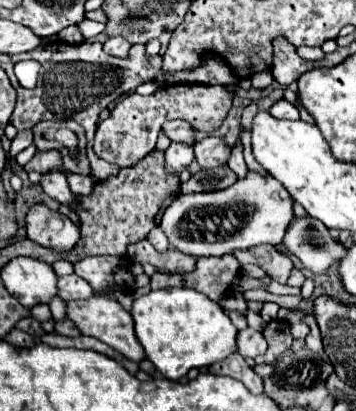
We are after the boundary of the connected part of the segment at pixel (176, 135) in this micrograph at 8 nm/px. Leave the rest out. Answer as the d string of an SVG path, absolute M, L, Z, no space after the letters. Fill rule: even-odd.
M167 121L167 123L161 127L161 131L163 131L171 141L185 141L185 143L195 145L195 141L193 141L195 133L189 131L189 125L187 125L187 123L181 123L181 121Z

